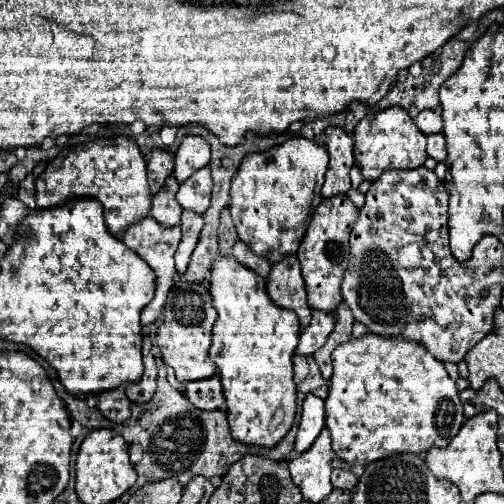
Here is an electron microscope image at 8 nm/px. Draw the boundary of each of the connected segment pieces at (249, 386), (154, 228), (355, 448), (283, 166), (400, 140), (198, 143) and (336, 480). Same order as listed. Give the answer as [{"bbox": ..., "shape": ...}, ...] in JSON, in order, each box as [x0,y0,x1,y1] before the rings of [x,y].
[{"bbox":[210,256,300,448],"shape":[[[218,256],[212,260],[210,270],[210,296],[218,312],[212,330],[210,360],[216,364],[224,398],[228,404],[228,422],[232,436],[244,444],[256,444],[272,448],[290,430],[296,414],[296,386],[292,382],[292,356],[298,344],[300,324],[294,312],[278,308],[266,294],[266,282],[254,270],[246,268],[234,256]]]},{"bbox":[120,216,182,326],"shape":[[[146,216],[144,220],[138,220],[138,224],[134,224],[132,228],[126,228],[120,236],[120,240],[130,248],[134,250],[156,274],[156,288],[154,288],[154,298],[150,300],[150,304],[146,304],[146,308],[142,308],[142,326],[150,324],[150,322],[156,322],[162,314],[162,306],[168,298],[168,292],[174,284],[174,278],[178,276],[176,268],[174,268],[174,252],[178,248],[178,242],[182,238],[182,232],[180,232],[180,226],[162,226],[158,224],[154,218]]]},{"bbox":[326,334,464,466],"shape":[[[364,334],[350,338],[332,352],[334,374],[330,378],[330,392],[326,398],[326,428],[332,432],[332,450],[348,464],[366,466],[374,460],[388,458],[400,452],[424,454],[430,446],[448,446],[458,434],[464,412],[456,382],[448,376],[444,364],[434,360],[422,344],[404,340],[402,336]]]},{"bbox":[230,136,328,264],"shape":[[[304,136],[290,138],[288,142],[274,146],[266,152],[252,152],[242,160],[238,172],[234,174],[230,188],[230,214],[238,232],[238,238],[246,242],[258,256],[266,258],[270,264],[278,262],[286,254],[294,254],[300,246],[300,240],[310,224],[314,208],[322,202],[320,188],[324,182],[324,172],[328,164],[328,152],[322,144],[316,144]]]},{"bbox":[354,108,426,180],"shape":[[[388,108],[382,112],[366,114],[354,128],[354,156],[356,164],[362,168],[366,180],[376,180],[384,170],[418,168],[426,162],[426,136],[418,132],[418,126],[410,114],[400,108]]]},{"bbox":[174,134,210,182],"shape":[[[194,134],[184,136],[180,142],[176,154],[174,154],[174,176],[178,182],[184,182],[188,176],[192,176],[196,170],[208,166],[210,162],[210,144]]]},{"bbox":[332,468,358,490],"shape":[[[334,468],[332,470],[332,486],[334,488],[342,488],[342,490],[352,490],[358,482],[358,476],[350,470],[342,470],[342,468]]]}]

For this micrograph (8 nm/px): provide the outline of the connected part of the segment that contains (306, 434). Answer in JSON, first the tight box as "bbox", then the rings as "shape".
{"bbox":[294,394,324,454],"shape":[[[308,394],[302,404],[302,418],[294,440],[294,450],[298,454],[306,452],[318,438],[322,428],[324,428],[324,400],[316,398],[314,394]]]}

